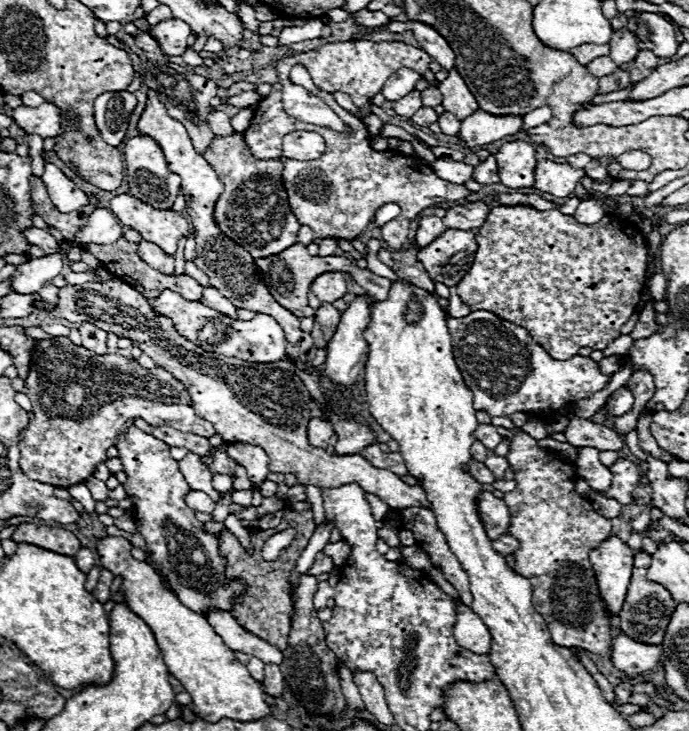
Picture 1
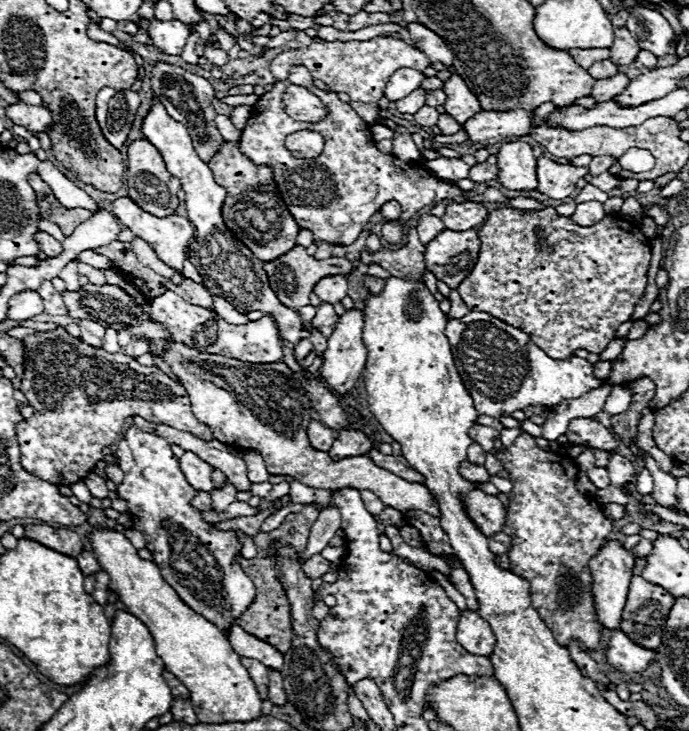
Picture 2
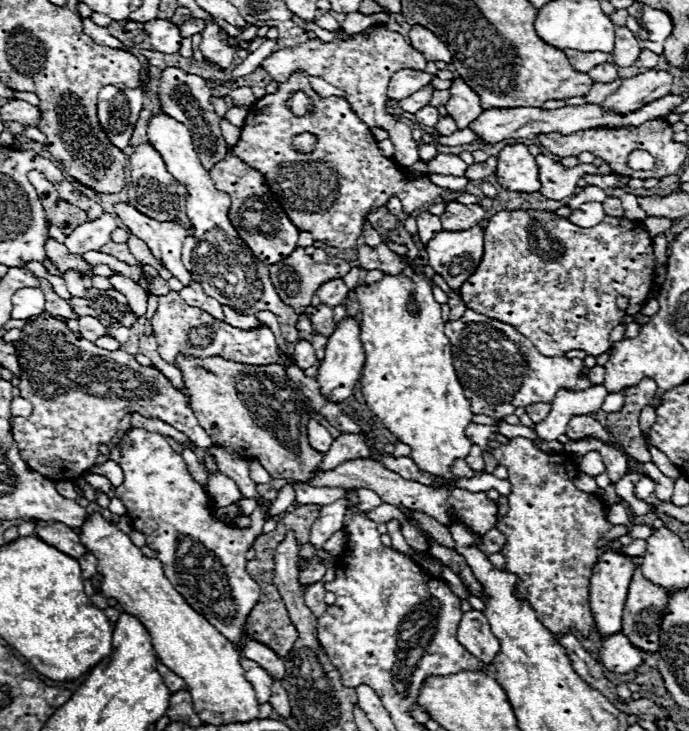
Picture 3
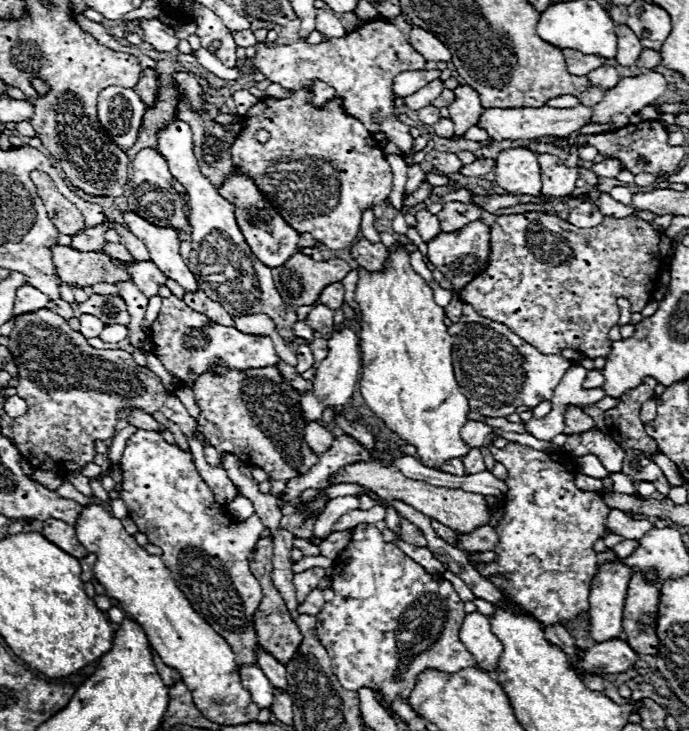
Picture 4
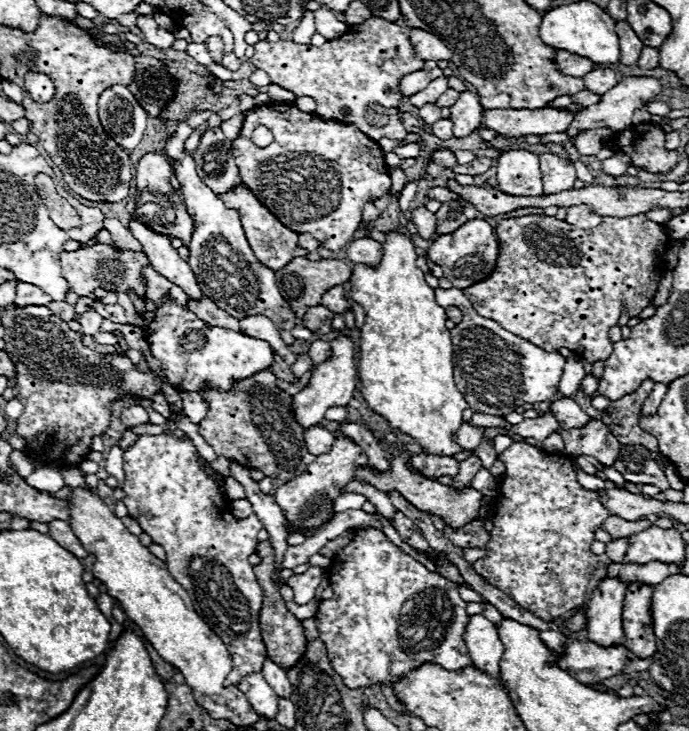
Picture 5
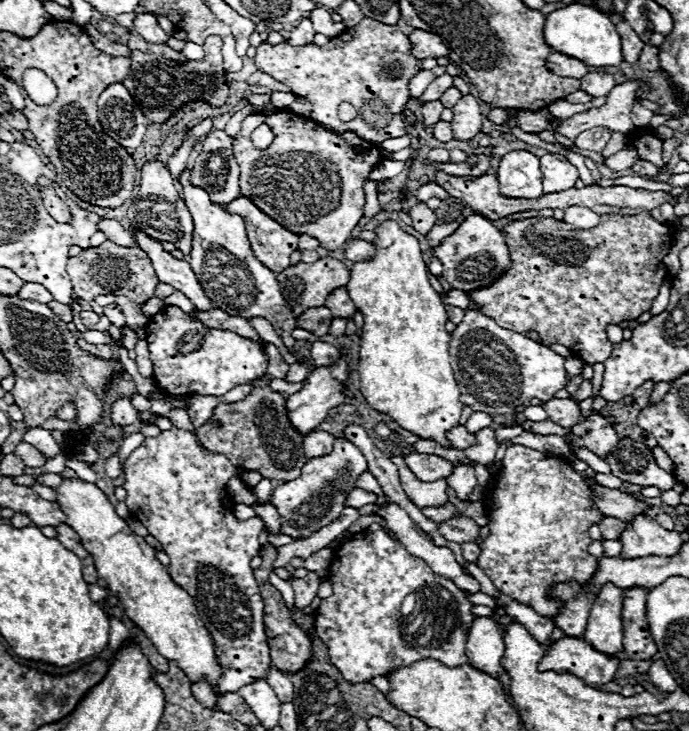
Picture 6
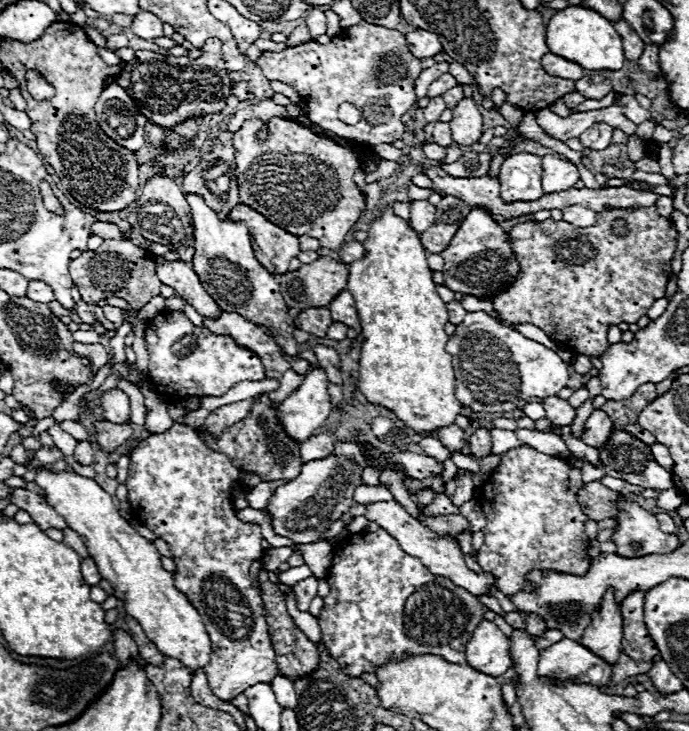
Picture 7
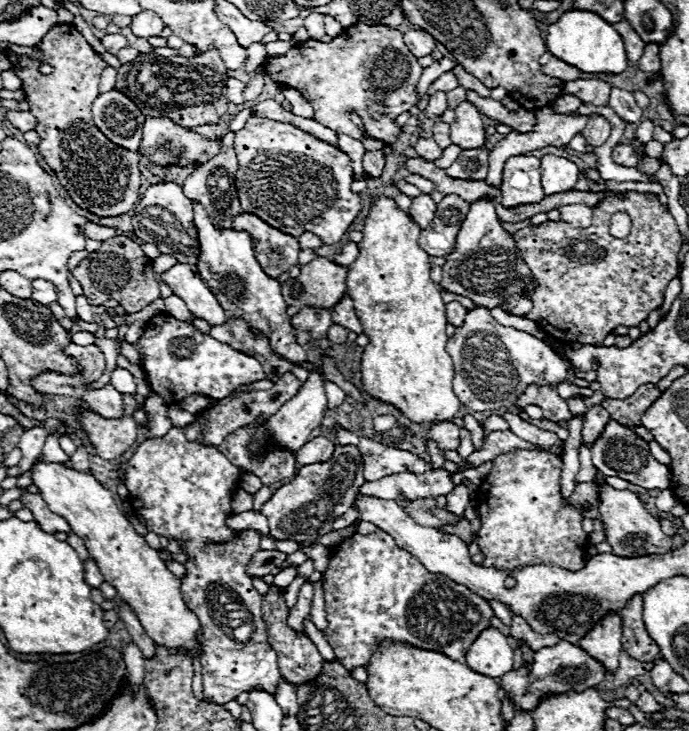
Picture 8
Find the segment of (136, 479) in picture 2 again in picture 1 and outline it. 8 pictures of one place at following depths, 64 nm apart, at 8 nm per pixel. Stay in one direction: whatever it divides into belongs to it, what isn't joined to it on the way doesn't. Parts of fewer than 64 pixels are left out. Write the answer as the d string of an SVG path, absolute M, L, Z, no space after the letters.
M130 426L118 436L116 448L128 476L124 490L134 498L136 530L144 536L146 550L180 602L198 614L206 614L210 608L230 612L232 598L244 596L246 584L240 578L226 584L226 558L220 554L220 536L206 532L204 524L194 516L194 510L184 502L190 486L186 484L178 462L170 456L170 446L152 434Z

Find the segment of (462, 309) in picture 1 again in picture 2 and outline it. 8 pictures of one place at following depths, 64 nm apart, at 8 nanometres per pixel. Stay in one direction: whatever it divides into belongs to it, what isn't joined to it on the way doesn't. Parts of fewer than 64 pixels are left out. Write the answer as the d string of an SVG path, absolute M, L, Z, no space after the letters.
M456 288L450 292L448 302L450 302L450 312L448 312L448 318L462 318L462 316L466 316L466 314L470 312L470 310L466 308L466 304L462 302L462 298L460 298L460 294L458 294L458 290L456 290Z

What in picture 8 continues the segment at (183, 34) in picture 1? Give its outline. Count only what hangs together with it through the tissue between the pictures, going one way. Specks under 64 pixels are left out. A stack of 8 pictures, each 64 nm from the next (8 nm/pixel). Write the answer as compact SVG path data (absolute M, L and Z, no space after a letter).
M142 10L142 14L136 14L132 18L130 28L132 28L132 34L140 38L150 38L150 36L160 36L164 22L152 10Z

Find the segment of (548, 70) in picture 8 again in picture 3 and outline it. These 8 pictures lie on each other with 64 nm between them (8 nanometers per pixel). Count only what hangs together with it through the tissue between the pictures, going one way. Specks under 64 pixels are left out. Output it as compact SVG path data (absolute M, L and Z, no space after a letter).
M564 50L564 54L570 58L570 64L574 66L574 70L578 72L590 72L594 66L602 64L602 62L610 62L614 64L610 54L604 52L578 52L578 50Z

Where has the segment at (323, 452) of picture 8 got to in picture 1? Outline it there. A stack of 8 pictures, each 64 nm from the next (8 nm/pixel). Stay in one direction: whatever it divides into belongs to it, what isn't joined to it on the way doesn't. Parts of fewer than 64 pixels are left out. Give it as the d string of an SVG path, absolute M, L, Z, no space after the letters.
M312 418L310 420L308 438L310 438L310 444L314 448L326 448L332 436L334 436L334 428L332 428L330 422L324 422L320 418Z

